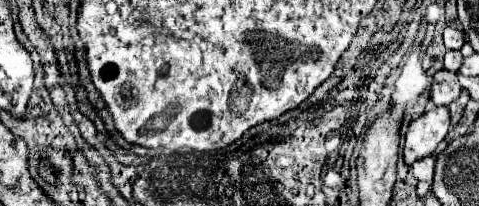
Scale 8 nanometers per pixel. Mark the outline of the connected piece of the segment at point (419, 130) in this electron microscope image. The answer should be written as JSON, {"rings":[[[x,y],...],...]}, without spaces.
{"rings":[[[439,106],[433,108],[419,118],[415,118],[405,136],[403,156],[405,164],[413,164],[419,158],[425,158],[425,154],[435,152],[437,144],[447,136],[449,132],[449,108]]]}

